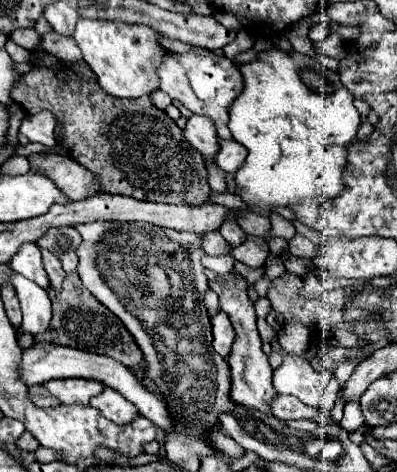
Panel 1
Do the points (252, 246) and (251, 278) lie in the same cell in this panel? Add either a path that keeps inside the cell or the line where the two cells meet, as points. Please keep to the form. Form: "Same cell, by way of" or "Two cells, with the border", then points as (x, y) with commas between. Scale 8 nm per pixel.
Two cells, with the border (237, 261), (240, 261), (254, 269), (263, 267), (265, 265)

